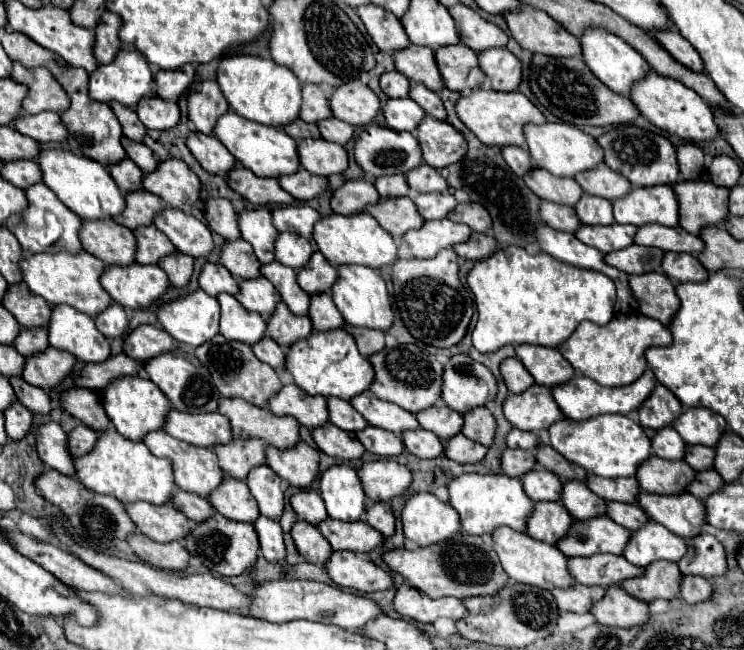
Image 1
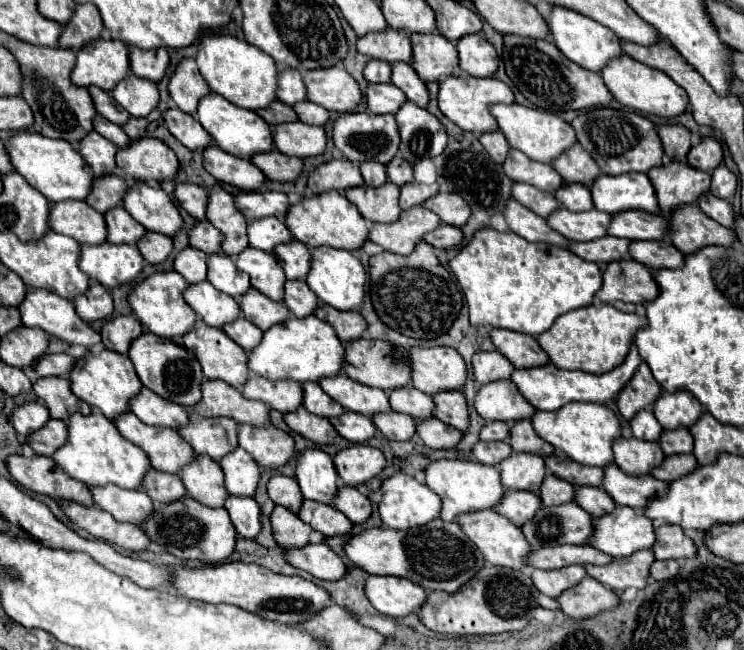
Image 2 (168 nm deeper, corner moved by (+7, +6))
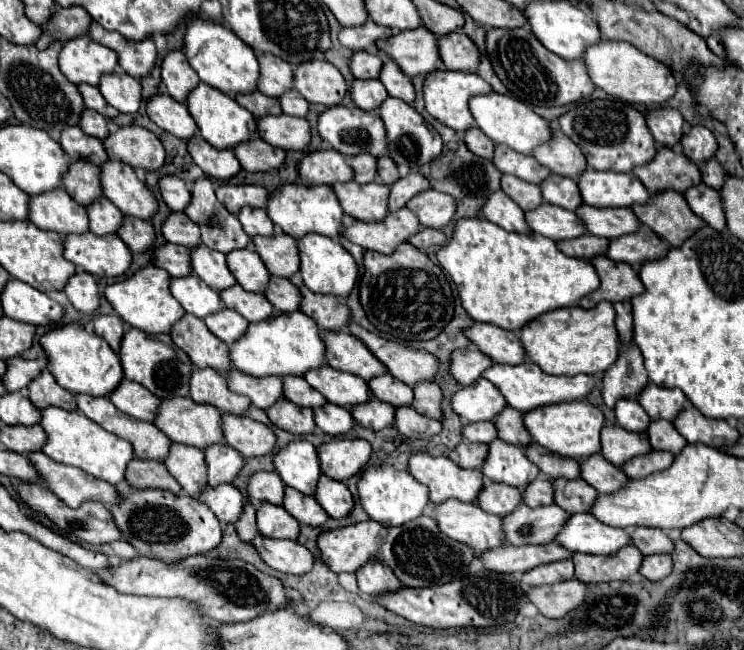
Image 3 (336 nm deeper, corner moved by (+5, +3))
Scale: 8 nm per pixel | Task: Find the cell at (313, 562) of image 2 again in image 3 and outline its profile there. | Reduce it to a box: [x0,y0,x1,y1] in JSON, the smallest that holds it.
[251,535,313,575]

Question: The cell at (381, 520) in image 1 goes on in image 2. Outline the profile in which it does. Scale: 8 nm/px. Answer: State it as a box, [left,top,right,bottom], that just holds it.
[333,486,371,524]

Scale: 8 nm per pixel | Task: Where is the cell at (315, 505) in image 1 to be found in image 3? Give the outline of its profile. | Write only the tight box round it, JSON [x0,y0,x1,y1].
[247,471,285,505]

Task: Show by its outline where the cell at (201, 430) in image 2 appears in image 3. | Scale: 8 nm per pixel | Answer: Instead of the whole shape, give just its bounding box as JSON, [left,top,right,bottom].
[153,397,223,449]

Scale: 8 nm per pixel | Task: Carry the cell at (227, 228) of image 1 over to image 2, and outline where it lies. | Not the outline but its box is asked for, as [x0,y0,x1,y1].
[175,184,209,220]

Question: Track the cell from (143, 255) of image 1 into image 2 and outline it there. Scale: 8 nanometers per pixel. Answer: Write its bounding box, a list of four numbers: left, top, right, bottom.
[105,206,147,244]

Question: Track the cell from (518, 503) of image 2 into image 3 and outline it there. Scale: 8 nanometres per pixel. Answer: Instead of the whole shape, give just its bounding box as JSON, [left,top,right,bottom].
[477,481,521,517]

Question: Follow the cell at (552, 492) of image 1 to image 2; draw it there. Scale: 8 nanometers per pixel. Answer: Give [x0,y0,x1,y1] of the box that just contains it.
[499,454,545,492]

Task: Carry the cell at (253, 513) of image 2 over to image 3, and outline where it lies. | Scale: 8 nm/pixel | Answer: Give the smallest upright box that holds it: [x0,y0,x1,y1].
[197,483,243,525]

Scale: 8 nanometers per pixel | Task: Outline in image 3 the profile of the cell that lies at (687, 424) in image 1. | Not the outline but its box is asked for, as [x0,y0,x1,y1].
[637,383,687,421]

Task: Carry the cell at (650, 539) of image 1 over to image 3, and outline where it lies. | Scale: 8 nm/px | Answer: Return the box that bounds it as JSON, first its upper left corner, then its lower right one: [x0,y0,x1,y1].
[555,513,629,555]

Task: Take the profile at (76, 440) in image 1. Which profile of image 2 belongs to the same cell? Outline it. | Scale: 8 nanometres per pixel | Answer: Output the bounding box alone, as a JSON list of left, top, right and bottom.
[27,420,67,456]

